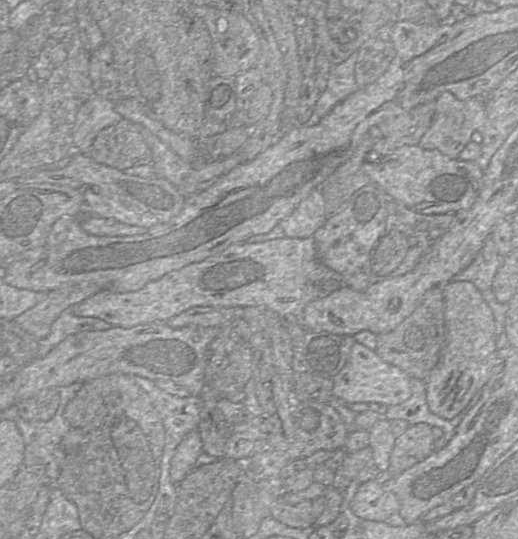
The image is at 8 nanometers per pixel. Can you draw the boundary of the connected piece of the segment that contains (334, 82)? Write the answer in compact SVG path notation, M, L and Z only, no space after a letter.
M359 50L340 64L332 64L327 87L320 94L314 112L305 123L307 126L316 125L338 103L359 89L355 78L355 67Z

